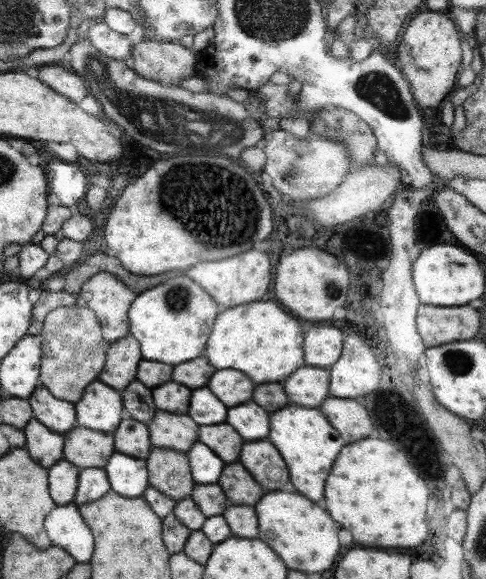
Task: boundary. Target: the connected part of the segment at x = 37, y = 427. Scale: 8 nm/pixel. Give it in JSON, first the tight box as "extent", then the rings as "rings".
{"extent":[24,418,66,470],"rings":[[[36,418],[24,430],[27,436],[25,449],[39,465],[48,470],[58,464],[65,456],[66,436],[49,429]]]}

